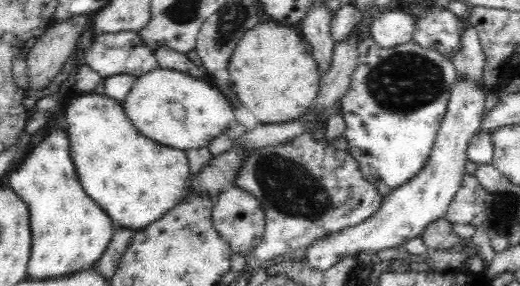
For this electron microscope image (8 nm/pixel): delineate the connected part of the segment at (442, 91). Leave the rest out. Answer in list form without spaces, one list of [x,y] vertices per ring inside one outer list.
[[[367,37],[360,41],[357,49],[357,68],[351,74],[346,94],[341,96],[347,151],[358,163],[359,173],[366,182],[372,185],[382,180],[391,189],[397,189],[416,177],[425,166],[444,118],[457,72],[452,61],[447,61],[435,50],[423,49],[413,40],[393,49],[383,49],[372,37]]]

